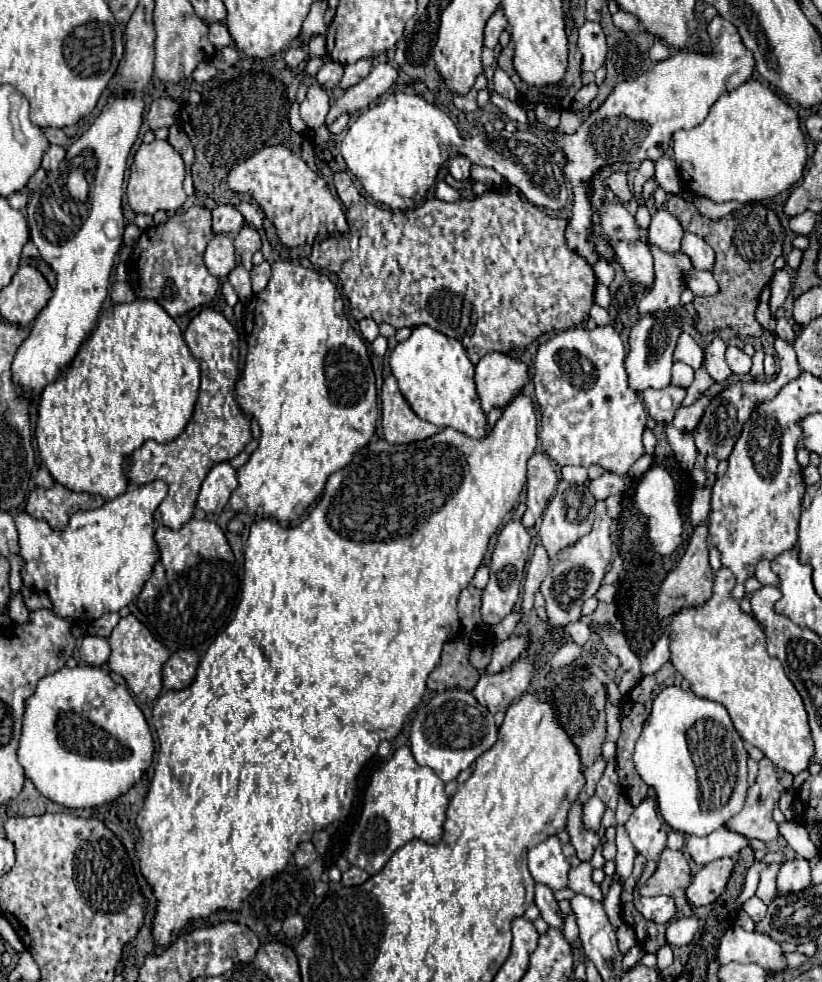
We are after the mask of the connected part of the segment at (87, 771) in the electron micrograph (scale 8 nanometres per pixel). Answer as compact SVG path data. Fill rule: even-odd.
M62 667L60 671L40 679L34 695L26 701L18 761L36 789L54 803L70 809L84 809L104 805L124 795L142 777L142 771L152 761L152 753L154 741L148 723L132 695L126 687L114 683L110 675L98 667ZM96 699L100 699L100 705L94 705Z

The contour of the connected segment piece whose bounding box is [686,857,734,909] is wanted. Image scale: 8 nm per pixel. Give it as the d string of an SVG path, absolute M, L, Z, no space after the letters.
M728 857L718 859L718 861L712 861L712 863L704 865L692 877L692 883L686 889L686 899L688 899L692 909L708 905L722 895L726 883L728 883L728 877L732 873L732 865L734 863Z

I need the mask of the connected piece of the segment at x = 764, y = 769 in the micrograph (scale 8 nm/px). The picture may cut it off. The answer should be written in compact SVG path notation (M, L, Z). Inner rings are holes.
M764 757L758 763L758 777L756 783L748 789L744 809L738 815L734 815L726 823L726 827L730 831L744 835L746 839L760 839L760 841L776 839L780 831L772 819L772 811L781 795L782 785L778 781L774 765L770 759Z

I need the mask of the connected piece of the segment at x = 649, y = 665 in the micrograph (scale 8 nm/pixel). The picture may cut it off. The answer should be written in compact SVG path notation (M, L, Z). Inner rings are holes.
M664 631L662 635L660 635L660 639L654 643L654 647L648 651L648 655L646 655L646 659L644 659L644 663L642 663L642 675L652 675L652 673L656 673L668 659L670 659L670 643L668 643L668 639L670 639L670 635L668 635L668 631Z

